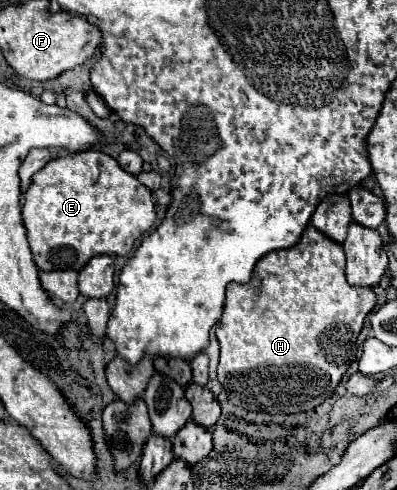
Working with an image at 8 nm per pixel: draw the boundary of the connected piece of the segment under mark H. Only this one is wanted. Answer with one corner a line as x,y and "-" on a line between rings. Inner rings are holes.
312,225
306,227
302,239
290,247
290,249
282,249
282,251
272,251
268,255
264,255
256,267
254,267
254,275
246,285
238,285
238,283
230,283
228,291
226,291
226,301
224,301
224,313
222,319
216,327
216,337
220,343
220,363
218,363
218,381
222,383
222,387
228,391
230,403
244,407
248,411
270,411
270,413
290,413
290,411
308,411
318,407
320,403
324,403
336,389
336,385
340,383
342,375
346,373
348,365
356,359
356,337
362,329
362,323
366,319
366,315
372,311
372,307
376,305
376,295
370,287
352,287
346,281
344,275
344,249
342,245
334,243
332,239
328,239
326,235
322,235
320,231
316,231

